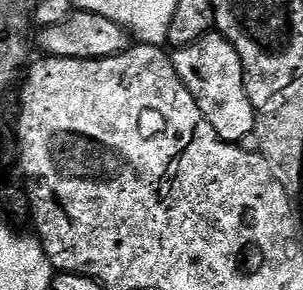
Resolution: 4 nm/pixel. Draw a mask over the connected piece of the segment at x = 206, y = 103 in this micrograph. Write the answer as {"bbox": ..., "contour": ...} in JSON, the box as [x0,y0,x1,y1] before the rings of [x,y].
{"bbox":[172,32,256,144],"contour":[[[211,32],[198,38],[191,46],[175,49],[172,61],[180,80],[188,88],[188,92],[192,92],[200,112],[204,112],[208,124],[216,128],[216,136],[226,142],[242,144],[253,130],[255,133],[256,111],[248,100],[244,84],[246,72],[242,69],[242,61],[236,48],[229,40],[217,32]]]}

